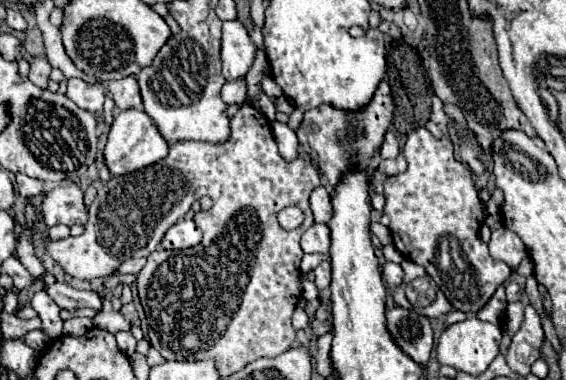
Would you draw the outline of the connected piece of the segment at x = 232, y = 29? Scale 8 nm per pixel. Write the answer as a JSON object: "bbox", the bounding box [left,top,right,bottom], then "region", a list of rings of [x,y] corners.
{"bbox":[221,22,255,80],"region":[[[223,22],[221,38],[221,60],[225,80],[241,80],[253,66],[255,44],[251,42],[247,28],[239,22]]]}

